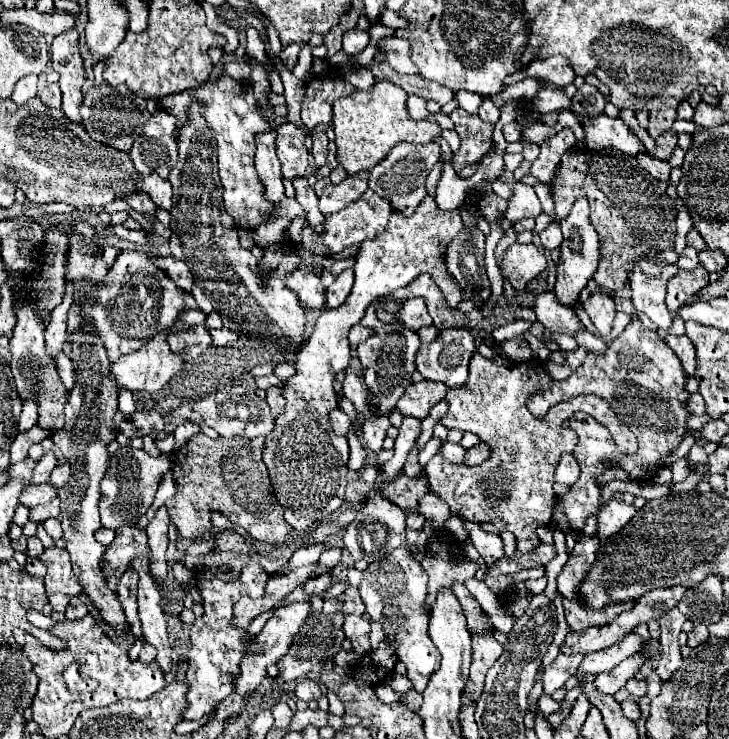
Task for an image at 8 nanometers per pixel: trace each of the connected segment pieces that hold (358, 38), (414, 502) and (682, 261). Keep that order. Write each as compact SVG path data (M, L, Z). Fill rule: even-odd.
M348 30L348 32L344 32L344 36L342 36L342 50L344 50L346 54L354 56L354 54L360 54L360 52L368 46L368 42L370 42L368 32Z
M400 474L398 478L384 486L382 496L392 500L392 504L396 504L402 510L414 510L418 506L418 500L424 494L428 494L428 490L430 490L428 476L418 476L416 480L412 480L412 476Z
M686 246L684 252L682 252L680 258L678 258L678 266L680 266L682 270L694 270L694 268L698 266L698 252L696 252L694 248Z

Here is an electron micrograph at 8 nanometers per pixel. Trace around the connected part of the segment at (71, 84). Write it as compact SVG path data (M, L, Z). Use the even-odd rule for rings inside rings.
M72 28L60 36L54 38L52 42L52 68L60 74L60 88L62 88L62 112L68 116L68 120L82 124L80 120L80 104L82 104L82 84L86 80L86 70L84 70L84 60L78 48L78 30Z

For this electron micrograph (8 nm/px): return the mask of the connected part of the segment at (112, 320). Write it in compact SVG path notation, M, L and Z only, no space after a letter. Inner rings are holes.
M124 250L108 270L108 276L104 276L104 286L86 296L82 304L82 332L98 336L106 348L108 360L116 362L120 356L140 350L152 336L168 330L182 308L196 308L192 294L182 292L162 270L152 264L148 254Z

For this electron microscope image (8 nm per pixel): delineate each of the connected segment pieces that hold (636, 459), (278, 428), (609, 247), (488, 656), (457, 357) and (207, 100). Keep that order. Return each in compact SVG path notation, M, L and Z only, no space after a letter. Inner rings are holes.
M634 318L624 332L608 344L604 354L592 354L584 358L582 366L572 372L566 380L554 380L552 386L540 390L528 398L528 408L540 417L543 408L570 400L582 392L596 394L610 402L618 418L636 434L638 452L634 456L620 456L618 468L624 468L634 480L644 480L660 468L660 460L668 456L686 432L686 420L690 412L686 410L688 392L684 390L686 374L680 368L678 356L664 344L654 330L648 330L638 318ZM542 396L542 397L541 397ZM544 405L544 406L543 406Z
M426 196L416 212L406 218L400 212L392 212L390 216L390 224L388 228L376 236L376 240L366 240L364 244L360 244L360 252L356 256L356 264L354 264L354 286L352 292L348 296L348 300L334 310L324 310L318 320L316 320L316 328L314 334L308 338L308 342L304 344L304 348L298 352L294 368L296 368L296 376L292 376L282 388L284 388L284 398L288 400L284 406L284 412L280 412L280 416L276 418L274 430L266 436L266 444L264 444L264 464L268 468L270 474L270 484L272 490L276 492L276 498L280 500L280 506L284 506L284 518L286 522L298 530L298 532L306 532L312 528L312 520L324 520L328 514L336 512L342 502L344 502L344 492L346 492L346 474L348 474L348 440L344 436L336 436L332 432L332 426L328 424L328 414L332 408L338 406L336 402L336 392L332 388L332 380L334 374L344 370L350 364L350 342L348 342L348 330L358 324L368 308L370 302L378 300L380 296L388 296L388 292L392 292L392 288L400 288L404 284L410 284L416 276L428 272L436 285L446 296L446 302L450 306L456 306L462 300L462 292L458 288L458 284L448 276L446 270L446 246L450 244L450 240L462 230L462 222L460 222L460 210L452 210L452 212L442 212L432 196Z
M602 148L600 152L590 150L590 158L580 160L584 152L566 152L560 168L550 184L554 210L560 218L570 214L572 204L584 196L590 204L590 222L598 232L600 240L600 264L594 280L604 290L620 290L634 262L644 256L650 248L660 250L660 242L674 246L676 234L676 210L674 200L666 194L668 184L652 178L644 168L638 166L636 158L624 156L622 152Z
M492 632L486 634L472 634L472 663L466 683L466 694L472 700L478 700L482 694L486 672L502 654L502 644L494 640Z
M446 328L438 330L438 338L430 344L422 344L416 354L416 370L424 380L442 382L450 388L458 388L468 384L468 362L472 354L476 354L476 334L468 328Z
M222 72L216 80L208 82L206 86L194 90L194 92L182 92L176 96L166 96L164 100L160 100L160 108L168 114L174 114L176 120L176 140L180 134L182 124L188 122L188 104L192 104L192 100L200 100L204 102L204 112L202 116L208 122L208 128L214 134L216 146L218 146L218 174L222 180L222 188L226 188L234 198L238 200L224 200L224 208L228 212L228 216L234 218L234 222L240 228L256 228L262 224L262 212L270 212L272 204L268 204L264 200L262 194L262 186L260 180L256 176L256 168L254 168L254 136L258 132L268 132L274 130L270 126L270 122L264 118L264 114L258 112L256 108L256 98L254 92L250 88L248 82L238 82L234 78L230 78L226 72Z

